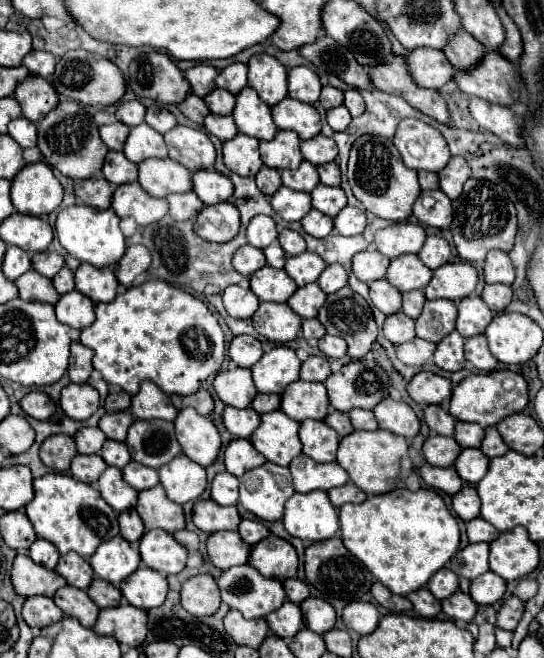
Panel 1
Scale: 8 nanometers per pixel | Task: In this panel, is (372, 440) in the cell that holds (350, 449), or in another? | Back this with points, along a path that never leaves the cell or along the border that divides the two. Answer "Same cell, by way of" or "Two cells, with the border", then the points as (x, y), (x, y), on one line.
Same cell, by way of (354, 451)

